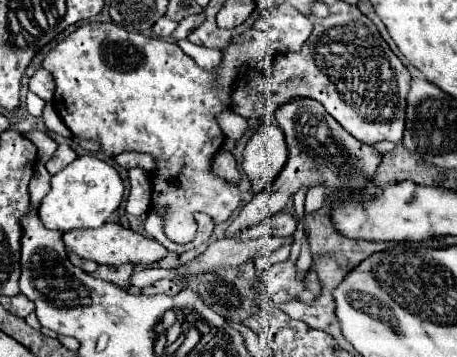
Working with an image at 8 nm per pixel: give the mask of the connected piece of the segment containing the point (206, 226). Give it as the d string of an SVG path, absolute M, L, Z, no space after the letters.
M194 213L194 219L196 219L196 223L198 223L198 235L196 235L192 247L200 247L202 243L206 243L206 241L210 239L210 235L212 235L212 231L214 231L214 223L212 223L212 219L210 219L208 215L204 215L204 213Z

